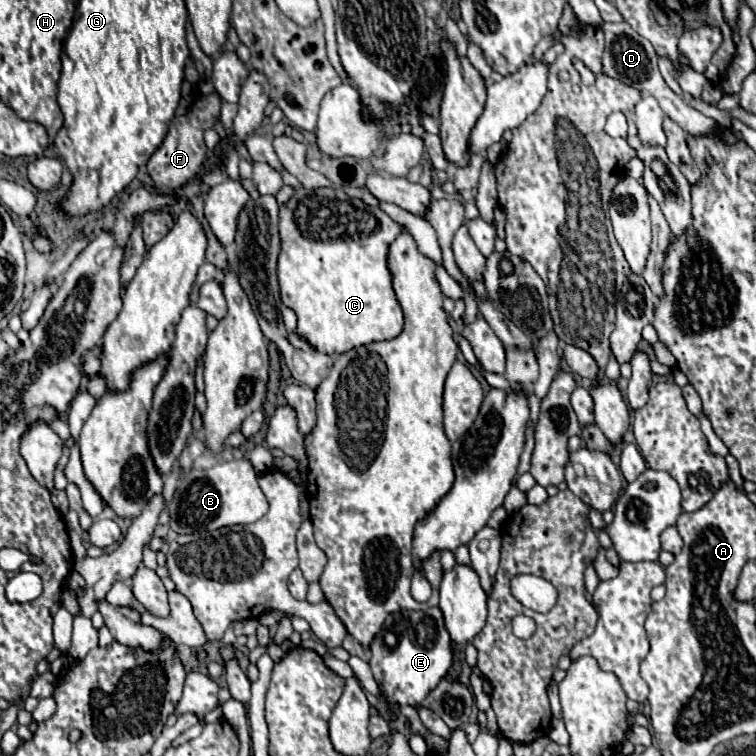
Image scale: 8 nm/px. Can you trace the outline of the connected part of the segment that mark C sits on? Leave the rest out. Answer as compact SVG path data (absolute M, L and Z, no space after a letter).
M296 187L292 197L280 205L280 295L282 303L298 317L296 333L316 351L326 355L340 355L360 345L394 339L402 331L404 317L386 265L388 247L400 235L400 229L402 225L392 221L378 207L370 207L362 199L348 197L342 189L332 187Z

